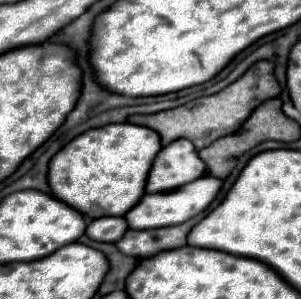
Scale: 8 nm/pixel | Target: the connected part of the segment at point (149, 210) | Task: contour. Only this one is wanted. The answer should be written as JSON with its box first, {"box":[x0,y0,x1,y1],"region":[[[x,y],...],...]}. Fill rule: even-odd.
{"box":[126,177,220,229],"region":[[[202,177],[196,179],[194,183],[186,183],[186,187],[168,191],[168,193],[158,193],[158,195],[144,195],[140,199],[138,205],[134,205],[128,213],[126,213],[126,221],[132,229],[150,229],[150,227],[170,227],[170,223],[184,223],[186,219],[192,219],[196,215],[200,215],[216,197],[218,189],[220,189],[220,179],[216,177]]]}

